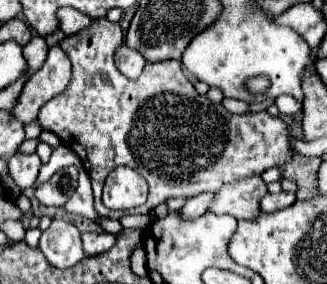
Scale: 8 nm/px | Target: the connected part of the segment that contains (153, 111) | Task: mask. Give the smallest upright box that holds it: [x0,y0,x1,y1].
[38,17,294,219]

